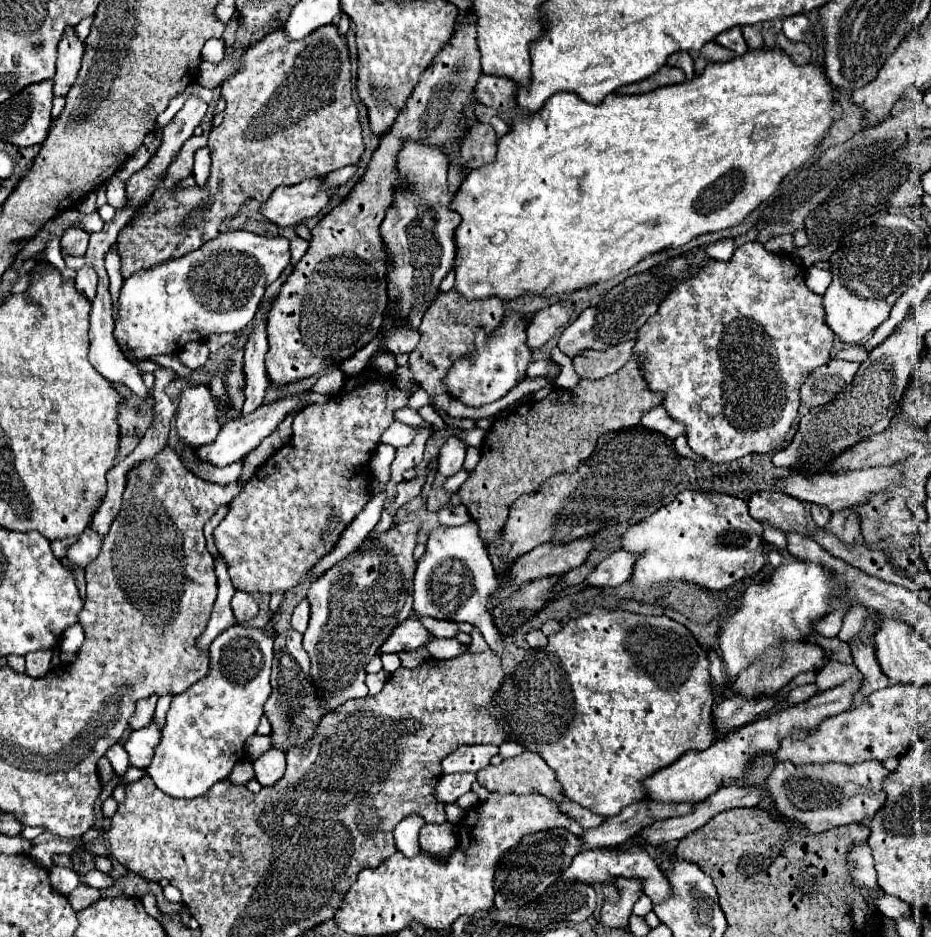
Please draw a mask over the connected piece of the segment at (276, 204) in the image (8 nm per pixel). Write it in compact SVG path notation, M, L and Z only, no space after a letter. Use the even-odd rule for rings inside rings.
M313 177L313 179L307 179L307 181L297 183L297 185L293 185L293 187L277 187L277 189L273 191L273 195L261 205L261 213L263 213L273 225L277 225L277 227L281 227L281 229L285 229L285 227L295 227L295 225L299 225L301 221L305 221L305 219L317 215L317 213L329 203L331 195L335 193L335 191L323 191L323 189L319 187L319 185L321 185L321 179L323 179L323 177Z

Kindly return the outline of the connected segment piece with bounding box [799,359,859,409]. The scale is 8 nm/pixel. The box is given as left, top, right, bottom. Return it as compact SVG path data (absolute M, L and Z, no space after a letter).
M831 359L827 365L821 365L803 383L799 393L801 403L807 405L809 409L827 405L829 401L833 401L837 393L841 393L853 381L857 369L859 363L837 361L837 359Z

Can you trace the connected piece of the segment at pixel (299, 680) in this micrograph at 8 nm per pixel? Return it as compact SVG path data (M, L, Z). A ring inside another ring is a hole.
M297 631L279 633L275 639L275 661L271 673L273 693L265 703L265 715L273 719L273 747L281 747L283 751L287 751L293 745L305 743L315 733L321 721L319 701L315 697L313 683L309 681L309 657L301 647L301 639L303 635ZM289 721L295 723L289 725Z

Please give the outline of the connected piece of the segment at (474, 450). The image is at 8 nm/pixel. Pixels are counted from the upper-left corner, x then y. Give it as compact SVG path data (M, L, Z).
M468 446L463 468L467 471L467 473L470 473L473 471L473 469L475 469L480 459L481 449L473 446Z

